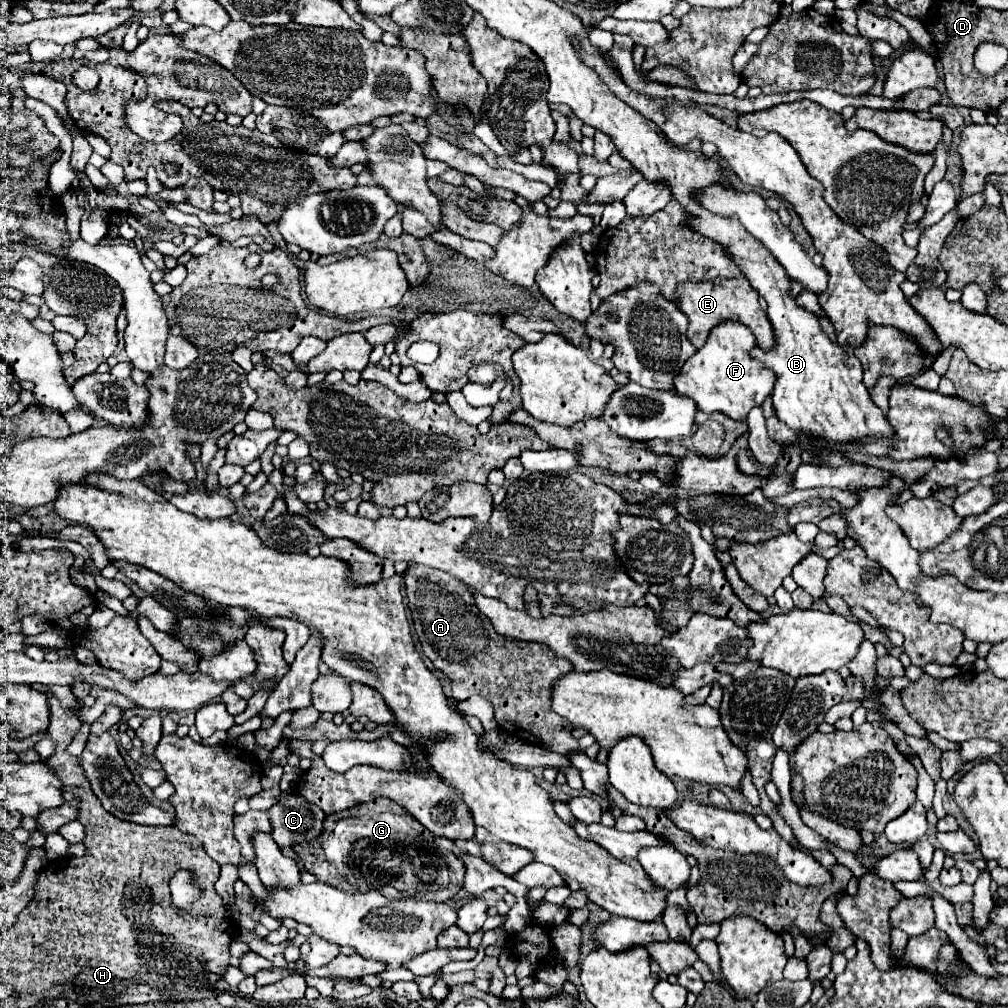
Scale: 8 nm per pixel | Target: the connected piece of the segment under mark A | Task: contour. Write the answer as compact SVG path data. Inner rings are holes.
M413 565L405 573L405 593L423 653L451 681L451 697L457 703L471 695L483 695L493 703L501 731L565 757L581 751L579 741L571 735L573 725L551 709L553 681L573 671L571 661L557 657L553 649L537 641L501 637L473 605L467 585L449 573Z

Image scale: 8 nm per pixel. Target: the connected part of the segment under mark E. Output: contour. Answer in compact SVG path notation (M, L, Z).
M733 277L733 279L709 279L709 281L699 281L699 283L685 283L675 289L675 301L677 307L689 317L689 329L687 329L687 339L699 349L705 345L705 339L709 331L719 325L725 319L739 321L747 325L761 349L771 349L773 347L773 327L765 315L765 311L759 307L757 301L757 291L749 287L749 281L745 277Z

